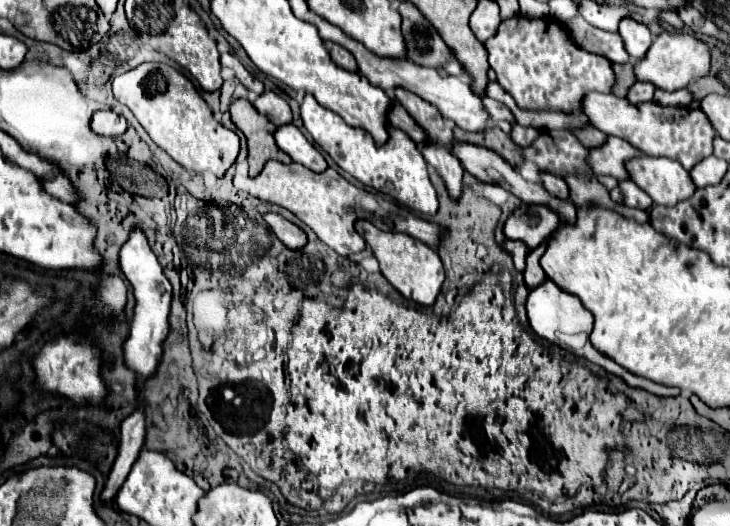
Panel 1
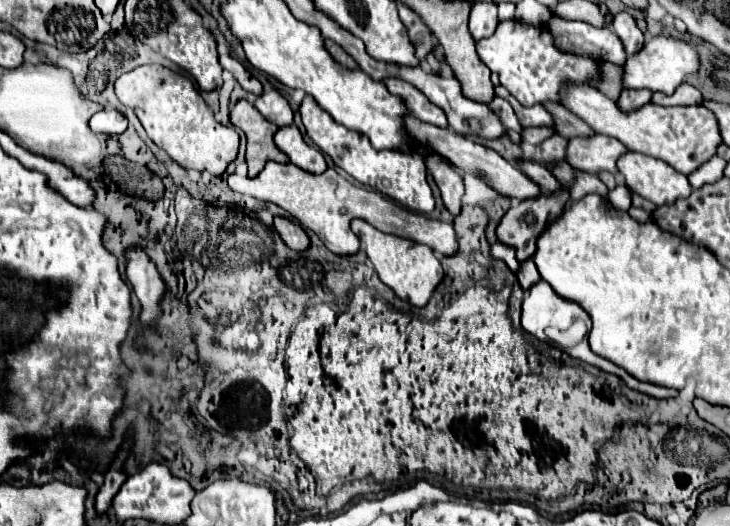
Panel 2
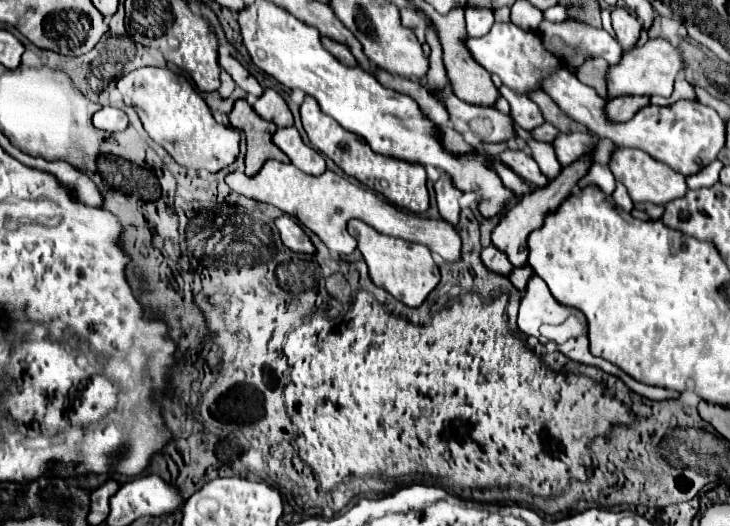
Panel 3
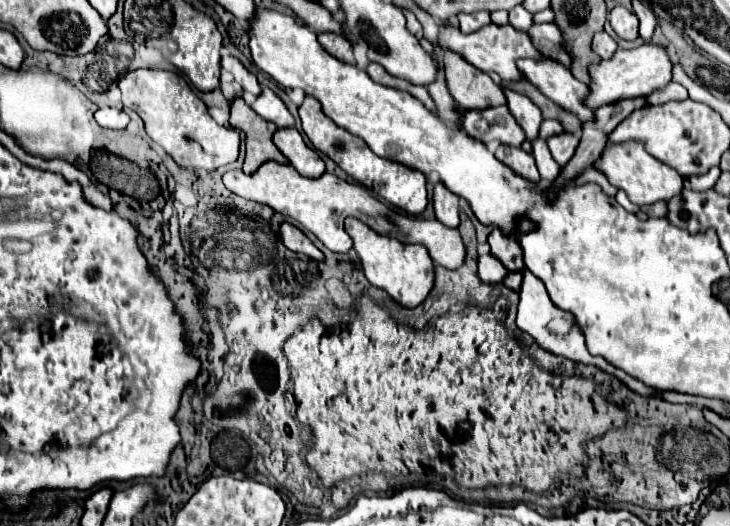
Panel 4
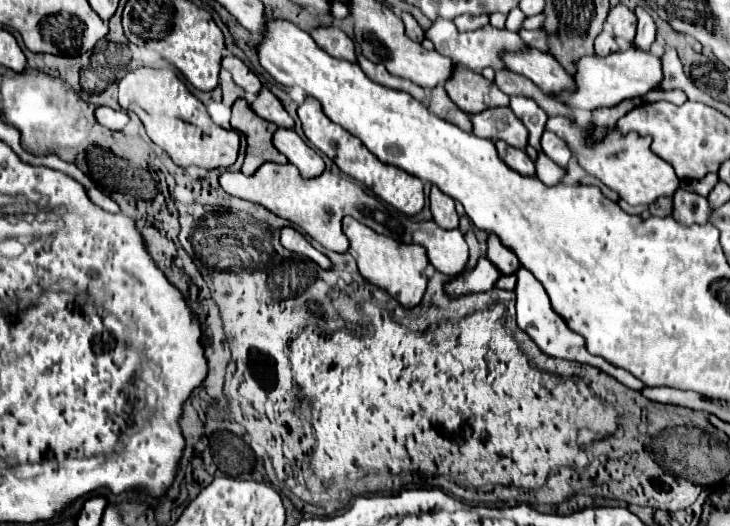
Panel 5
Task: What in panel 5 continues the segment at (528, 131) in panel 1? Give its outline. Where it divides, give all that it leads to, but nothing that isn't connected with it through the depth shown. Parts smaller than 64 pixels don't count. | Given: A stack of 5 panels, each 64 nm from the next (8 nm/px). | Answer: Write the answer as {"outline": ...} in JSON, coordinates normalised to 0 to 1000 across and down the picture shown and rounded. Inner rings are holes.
{"outline":[[[773,221],[751,224],[745,247],[759,251],[762,259],[773,262],[781,274],[781,285],[784,285],[786,300],[792,304],[792,312],[805,331],[822,338],[830,354],[844,361],[847,373],[852,373],[866,392],[888,392],[904,373],[921,373],[932,354],[932,338],[926,335],[923,319],[890,285],[890,262],[888,259],[874,259],[868,251],[852,259],[847,251],[847,243],[838,243],[822,274],[805,278],[803,259],[811,251],[811,240],[808,236],[795,240],[789,232],[781,232]]]}

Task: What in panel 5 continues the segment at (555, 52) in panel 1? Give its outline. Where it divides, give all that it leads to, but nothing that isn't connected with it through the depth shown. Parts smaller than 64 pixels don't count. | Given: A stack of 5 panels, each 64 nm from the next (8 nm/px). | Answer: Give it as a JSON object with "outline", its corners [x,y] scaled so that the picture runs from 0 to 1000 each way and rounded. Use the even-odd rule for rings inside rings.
{"outline":[[[600,34],[586,57],[584,57],[584,72],[589,72],[597,87],[600,99],[605,99],[605,106],[614,106],[619,114],[625,114],[630,125],[647,133],[647,137],[660,137],[663,129],[674,129],[674,133],[693,133],[693,122],[688,114],[690,99],[710,99],[718,95],[721,84],[718,76],[710,68],[710,61],[699,61],[693,53],[682,57],[674,46],[666,46],[666,53],[655,53],[649,61],[627,61],[627,53],[622,49],[619,38],[608,38]]]}

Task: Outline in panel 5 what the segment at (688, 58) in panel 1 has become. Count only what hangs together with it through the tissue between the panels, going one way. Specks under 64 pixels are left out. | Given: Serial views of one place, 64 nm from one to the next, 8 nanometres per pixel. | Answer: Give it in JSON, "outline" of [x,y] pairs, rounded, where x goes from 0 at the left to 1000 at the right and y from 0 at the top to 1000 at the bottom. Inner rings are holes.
{"outline":[[[863,91],[858,99],[838,99],[836,106],[800,106],[792,114],[792,141],[786,144],[792,171],[770,175],[764,186],[781,205],[816,209],[822,202],[844,202],[860,186],[879,186],[907,156],[907,114],[893,99]]]}

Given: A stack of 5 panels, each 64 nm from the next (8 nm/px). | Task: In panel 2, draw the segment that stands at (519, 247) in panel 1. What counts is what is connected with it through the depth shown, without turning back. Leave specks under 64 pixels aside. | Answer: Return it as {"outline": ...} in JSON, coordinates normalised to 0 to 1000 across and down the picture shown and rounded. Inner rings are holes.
{"outline":[[[679,460],[679,464],[674,464],[674,471],[679,471],[679,475],[674,479],[674,487],[677,487],[677,490],[690,494],[701,517],[710,517],[712,498],[707,494],[707,471],[701,471],[701,468],[690,464],[690,460]]]}

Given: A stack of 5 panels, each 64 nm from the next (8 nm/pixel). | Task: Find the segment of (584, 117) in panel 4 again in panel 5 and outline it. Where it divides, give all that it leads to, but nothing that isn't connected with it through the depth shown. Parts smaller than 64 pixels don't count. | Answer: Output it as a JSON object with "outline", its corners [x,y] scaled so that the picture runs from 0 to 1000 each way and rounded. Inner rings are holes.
{"outline":[[[723,91],[718,99],[693,103],[693,125],[729,152],[745,179],[764,183],[767,175],[786,175],[786,148],[748,99]]]}

